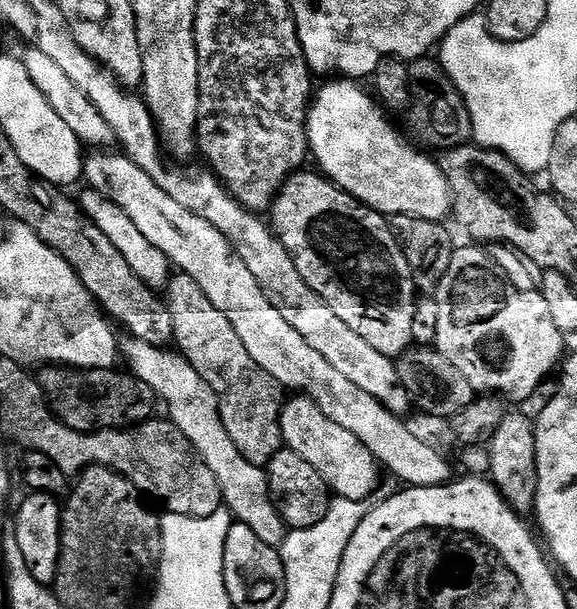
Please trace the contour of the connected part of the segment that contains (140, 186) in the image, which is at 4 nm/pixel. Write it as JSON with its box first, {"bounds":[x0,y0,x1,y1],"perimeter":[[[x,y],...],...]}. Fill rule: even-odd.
{"bounds":[85,150,456,488],"perimeter":[[[98,150],[90,154],[94,156],[85,157],[85,183],[90,183],[87,185],[93,191],[104,194],[112,202],[116,202],[116,206],[120,206],[120,210],[124,210],[124,214],[132,218],[133,224],[140,229],[140,234],[144,234],[144,238],[148,238],[148,242],[152,242],[156,250],[163,252],[178,272],[188,274],[195,280],[200,290],[208,294],[208,302],[212,302],[212,306],[216,306],[216,310],[220,310],[224,318],[232,322],[232,330],[240,334],[240,342],[244,342],[244,348],[248,350],[248,354],[252,354],[252,360],[262,370],[273,380],[277,380],[283,389],[295,388],[293,390],[295,393],[310,397],[311,402],[320,411],[328,414],[332,422],[336,422],[336,426],[344,426],[348,434],[356,434],[356,438],[360,438],[360,442],[368,446],[368,450],[379,465],[385,471],[387,468],[396,479],[403,480],[401,482],[403,485],[412,488],[431,488],[448,484],[455,479],[456,472],[450,469],[449,462],[428,441],[421,440],[405,424],[407,421],[403,417],[388,411],[379,400],[372,398],[372,394],[364,394],[364,390],[360,390],[356,382],[344,378],[344,374],[340,374],[340,370],[336,370],[336,366],[332,366],[332,362],[328,362],[324,354],[312,350],[312,346],[308,346],[308,342],[300,338],[300,333],[292,330],[292,326],[288,326],[284,314],[280,314],[280,310],[276,310],[276,306],[268,302],[268,298],[262,293],[262,287],[256,282],[256,278],[252,278],[252,270],[248,270],[245,262],[234,253],[234,247],[226,240],[226,236],[220,234],[220,230],[216,230],[212,222],[204,222],[204,218],[192,214],[192,210],[184,210],[180,202],[168,198],[168,194],[164,194],[164,190],[160,190],[160,186],[156,186],[156,182],[152,182],[152,178],[148,178],[148,174],[144,174],[144,170],[140,170],[140,166],[136,166],[136,162],[132,162],[129,156],[110,151],[114,150]]]}

